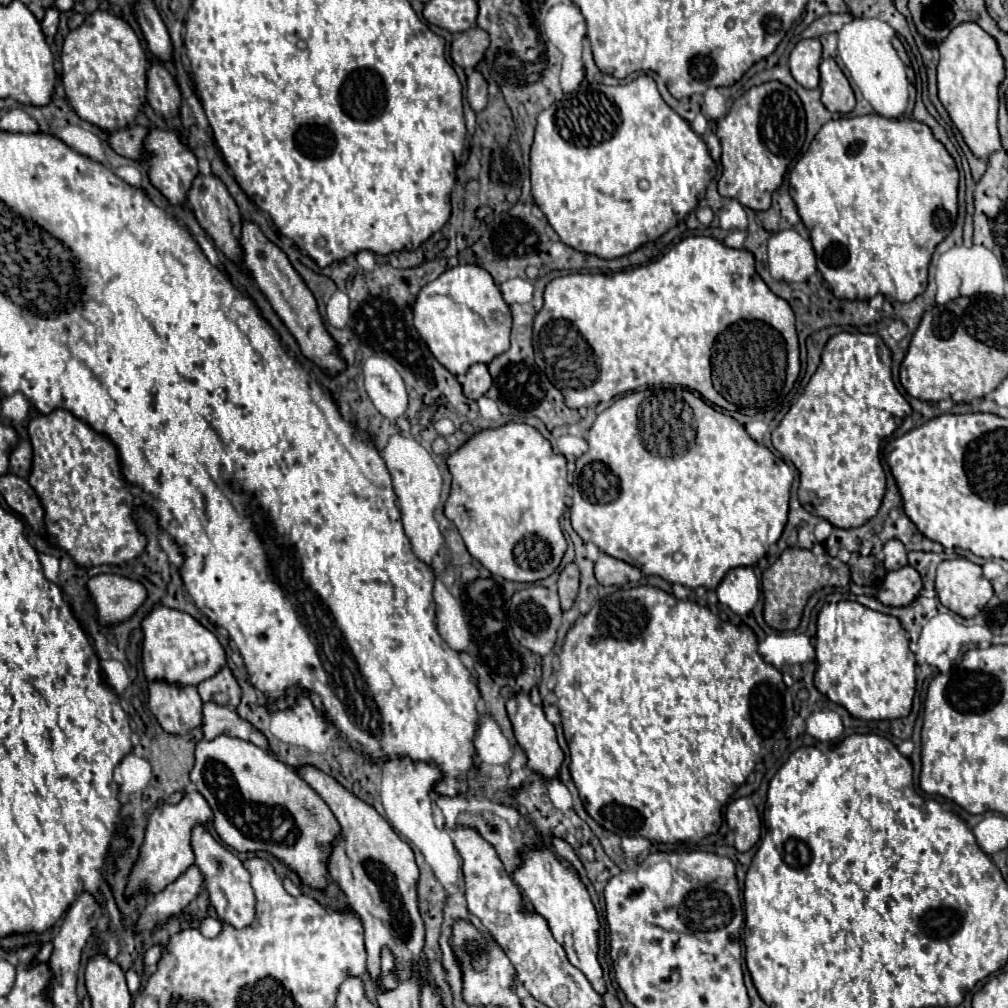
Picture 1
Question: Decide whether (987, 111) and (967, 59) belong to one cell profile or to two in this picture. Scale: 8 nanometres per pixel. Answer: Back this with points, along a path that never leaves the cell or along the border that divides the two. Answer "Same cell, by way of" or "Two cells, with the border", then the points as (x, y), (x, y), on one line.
Same cell, by way of (973, 79)

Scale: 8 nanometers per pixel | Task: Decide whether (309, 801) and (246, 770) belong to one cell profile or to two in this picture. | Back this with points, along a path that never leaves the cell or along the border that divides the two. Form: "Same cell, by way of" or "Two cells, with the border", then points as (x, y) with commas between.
Same cell, by way of (305, 791), (278, 798)

